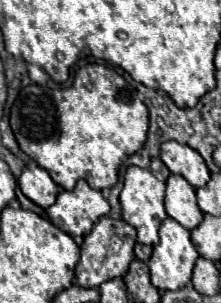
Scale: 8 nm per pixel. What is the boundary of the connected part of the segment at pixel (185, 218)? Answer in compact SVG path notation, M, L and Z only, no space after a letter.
M180 175L168 177L164 205L166 205L166 213L186 229L198 227L200 221L204 219L204 213L196 203L194 187Z

